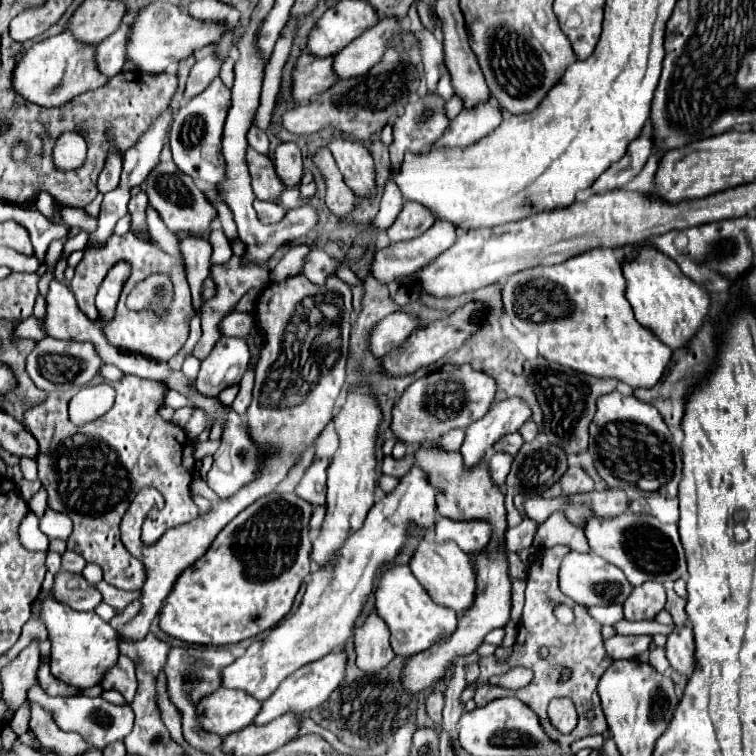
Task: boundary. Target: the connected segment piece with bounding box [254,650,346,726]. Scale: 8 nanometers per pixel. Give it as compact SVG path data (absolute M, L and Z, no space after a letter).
M334 650L332 654L312 662L308 666L302 666L300 670L296 670L296 674L288 676L268 700L262 702L260 714L254 718L254 724L264 726L264 724L276 720L282 714L302 714L302 712L308 712L312 708L318 708L322 702L328 700L332 690L344 678L344 664L346 664L346 654L342 650Z

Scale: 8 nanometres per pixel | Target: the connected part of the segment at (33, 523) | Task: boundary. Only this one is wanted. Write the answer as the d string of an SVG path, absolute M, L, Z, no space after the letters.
M28 510L28 514L20 524L20 542L24 542L28 550L40 550L40 552L48 550L48 536L40 532L38 516L32 510Z

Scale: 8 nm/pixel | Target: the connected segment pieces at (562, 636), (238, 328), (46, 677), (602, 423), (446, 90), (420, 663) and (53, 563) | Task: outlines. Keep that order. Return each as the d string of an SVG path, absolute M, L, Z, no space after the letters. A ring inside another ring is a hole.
M552 546L552 548L542 548L536 552L534 562L530 564L528 570L528 586L526 586L526 604L524 604L524 612L520 618L520 628L518 628L518 636L516 636L516 644L512 648L512 654L506 660L498 660L496 656L482 656L480 658L480 678L476 680L476 692L474 692L474 702L476 706L484 706L500 696L514 696L518 700L522 700L524 704L528 704L536 714L540 714L540 720L544 722L544 728L548 730L548 736L556 742L560 742L564 748L570 746L572 742L584 738L584 736L594 736L594 734L604 734L608 730L604 712L600 708L600 698L596 692L598 680L604 674L604 670L614 662L606 648L604 648L604 638L602 638L602 624L598 620L594 620L590 616L590 612L580 606L580 604L572 604L572 600L568 596L564 596L558 588L558 570L562 564L562 558L570 552L570 546ZM554 604L568 604L574 610L576 620L570 626L564 626L556 620L556 616L552 614ZM546 646L550 650L548 658L540 658L538 650ZM512 666L526 666L532 668L534 678L526 688L520 690L506 690L506 688L492 688L488 684L488 678L492 674L504 674L508 672L508 668ZM564 670L570 672L568 680L562 682L562 674ZM556 696L568 696L572 698L576 710L578 710L578 726L570 732L570 734L560 734L554 732L552 734L552 724L548 722L548 702Z
M234 311L221 321L219 328L222 336L244 338L250 348L250 362L256 360L258 353L254 344L254 336L257 334L257 329L249 313Z
M48 664L40 666L38 670L38 684L52 696L78 696L82 690L76 688L76 686L70 686L70 684L64 684L60 682L58 678L54 678L50 672L48 672Z
M610 392L598 398L598 410L590 424L590 446L594 466L612 476L620 486L634 486L642 492L658 492L668 498L678 496L682 478L682 454L660 412L634 396Z
M448 72L442 74L442 78L438 82L438 90L440 90L440 96L446 98L446 100L450 100L454 96L454 86L452 86L452 80L450 80Z
M492 552L490 556L478 556L476 562L478 562L476 564L476 594L474 594L472 606L464 614L458 616L458 626L456 626L454 634L450 634L448 638L442 638L440 642L436 642L434 646L430 646L424 652L412 656L404 664L402 680L404 680L404 688L408 692L420 692L420 690L440 682L454 658L478 650L478 646L482 644L484 636L490 630L502 628L510 620L510 576L508 576L506 554Z
M48 550L48 554L46 554L46 566L48 566L48 572L46 572L46 580L44 580L44 588L42 588L42 592L40 592L40 596L38 596L38 600L42 602L44 598L46 598L46 592L52 588L52 582L54 582L54 576L58 574L58 570L60 570L60 554L56 554L56 552L52 552L52 550Z

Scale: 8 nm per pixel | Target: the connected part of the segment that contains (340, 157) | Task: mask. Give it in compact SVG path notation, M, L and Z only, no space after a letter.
M334 138L328 148L344 176L346 186L354 192L354 196L372 200L376 196L376 180L370 152L362 144L344 138Z

